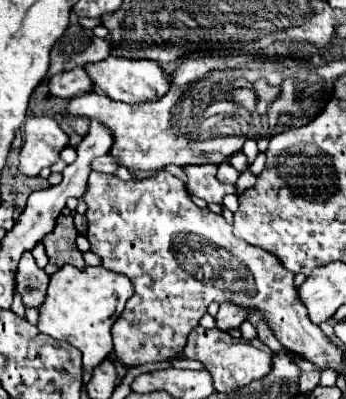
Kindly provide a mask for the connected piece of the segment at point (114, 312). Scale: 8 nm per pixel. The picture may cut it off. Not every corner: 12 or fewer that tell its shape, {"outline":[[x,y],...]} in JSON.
{"outline":[[102,266],[50,276],[38,330],[82,352],[84,380],[112,352],[134,288]]}

